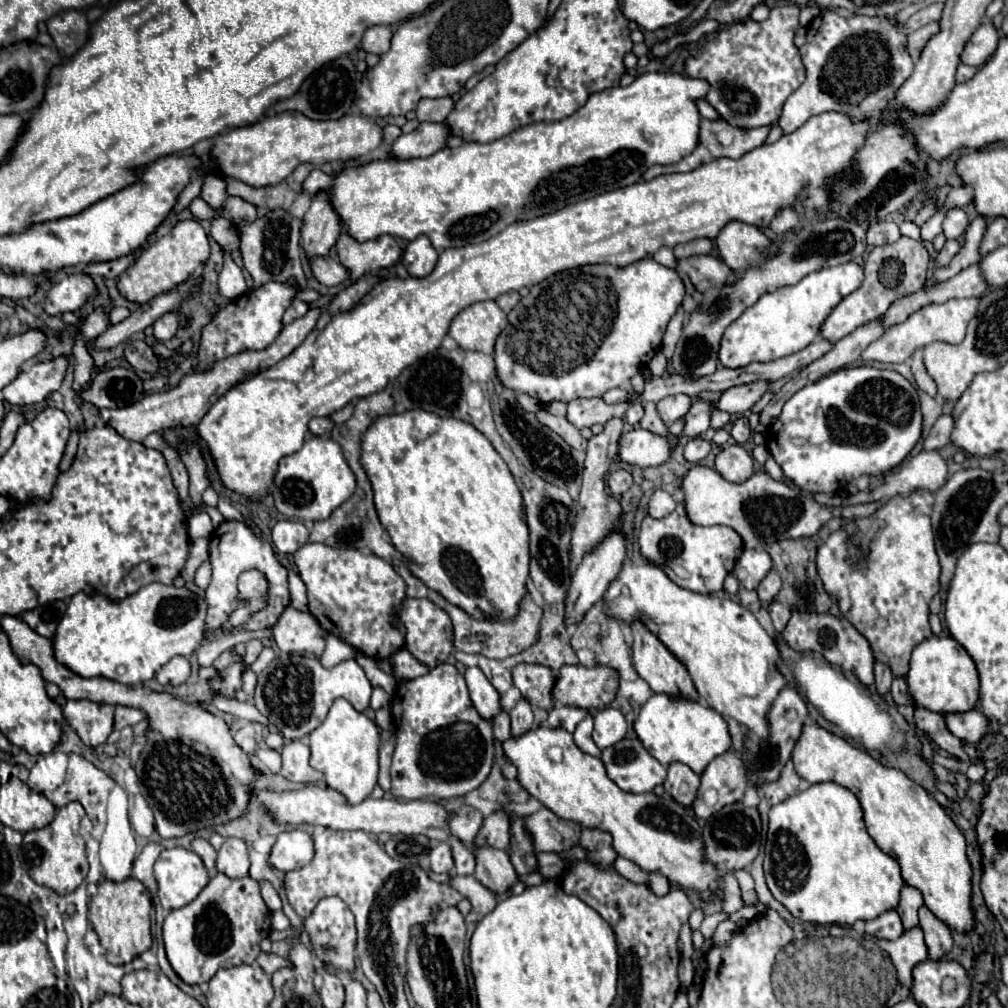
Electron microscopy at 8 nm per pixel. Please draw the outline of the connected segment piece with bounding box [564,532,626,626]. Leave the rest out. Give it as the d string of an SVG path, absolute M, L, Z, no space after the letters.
M612 532L612 536L608 536L608 540L604 540L604 544L600 544L600 548L596 548L596 552L592 552L592 556L586 556L584 562L580 564L580 568L576 570L576 574L572 576L572 584L568 588L566 594L566 618L564 624L566 626L574 626L580 624L584 614L604 596L604 588L608 588L608 584L616 578L616 572L620 572L620 564L626 558L626 544L622 538L622 532Z

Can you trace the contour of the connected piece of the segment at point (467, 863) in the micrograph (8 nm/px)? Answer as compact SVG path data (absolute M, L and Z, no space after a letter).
M450 838L450 848L452 848L452 856L454 856L454 866L458 874L474 874L474 856L472 850L468 850L460 840Z

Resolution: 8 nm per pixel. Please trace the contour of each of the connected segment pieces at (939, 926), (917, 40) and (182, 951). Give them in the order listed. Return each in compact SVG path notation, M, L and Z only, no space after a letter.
M926 906L920 908L920 928L924 930L924 940L928 946L928 956L932 960L944 958L952 948L950 928L938 920Z
M930 22L930 24L918 28L916 32L912 32L912 34L908 36L908 50L910 50L910 56L912 56L914 60L920 58L920 52L922 52L924 46L928 44L928 40L938 34L938 30L940 30L940 22Z
M216 874L194 902L190 902L184 908L170 910L170 914L164 918L162 938L164 938L166 954L174 972L186 984L200 984L200 982L208 982L220 968L232 968L238 964L254 964L260 954L262 938L270 934L270 916L272 914L260 896L260 884L256 880L252 880L250 876L232 880L224 874Z

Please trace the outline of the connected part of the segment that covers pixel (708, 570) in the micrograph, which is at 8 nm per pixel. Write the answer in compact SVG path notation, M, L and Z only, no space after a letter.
M684 500L676 504L676 510L662 520L646 516L638 534L638 544L642 556L652 562L660 564L668 578L682 588L688 588L698 594L712 594L722 590L724 578L732 572L736 560L740 558L744 544L736 530L730 526L696 526L688 520L684 510Z

